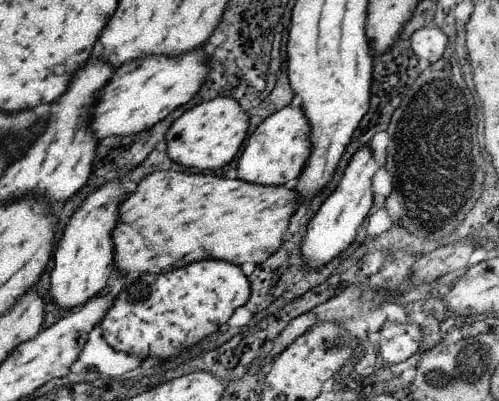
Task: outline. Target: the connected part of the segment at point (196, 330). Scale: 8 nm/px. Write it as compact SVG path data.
M202 260L192 262L186 268L176 268L174 272L158 272L158 274L140 274L128 276L114 290L116 302L102 320L102 338L116 352L126 352L128 356L136 356L138 360L158 360L156 366L168 362L170 358L178 358L184 350L198 344L204 336L216 334L216 330L248 300L250 288L246 276L240 272L240 266L230 262L214 262Z

